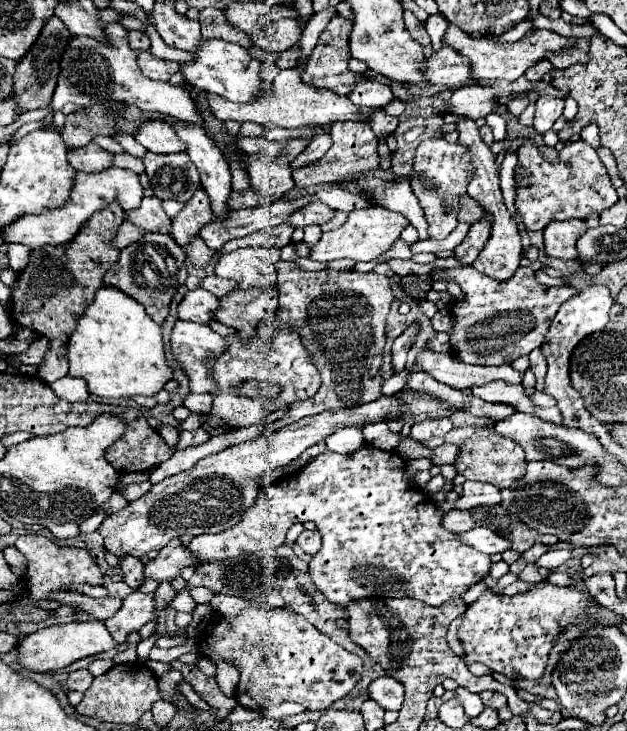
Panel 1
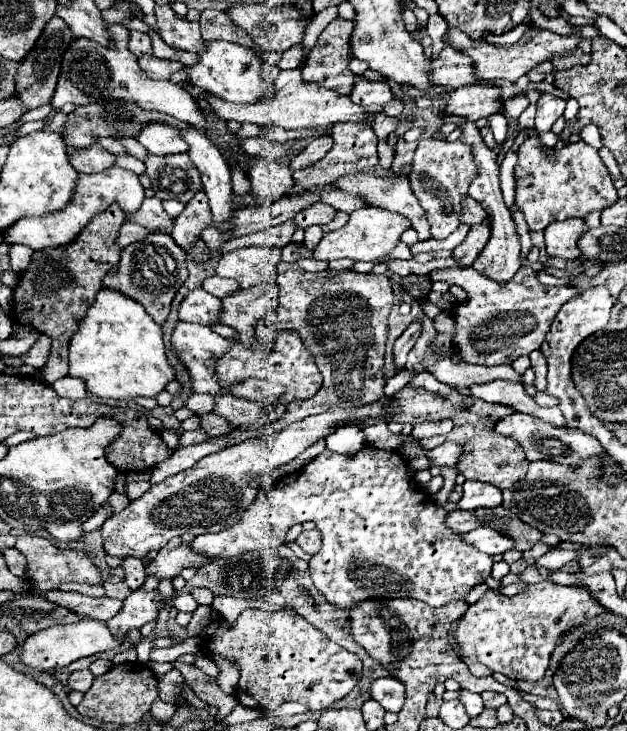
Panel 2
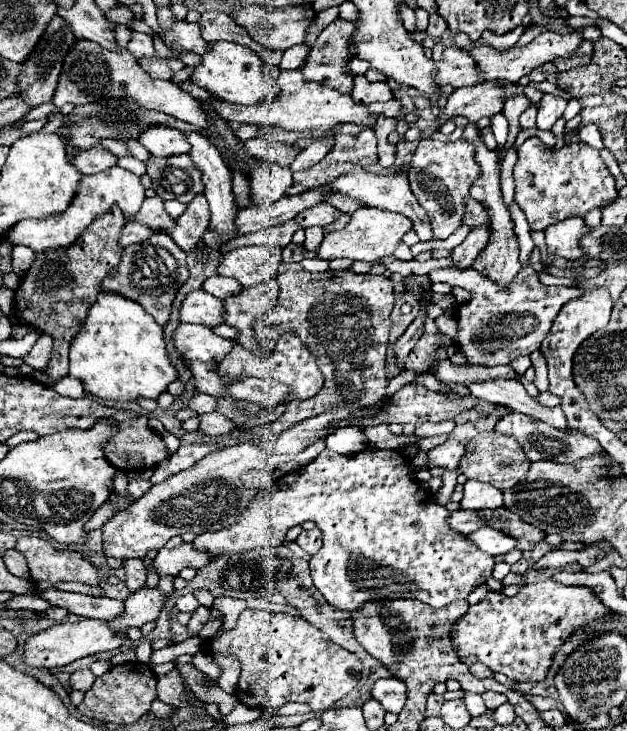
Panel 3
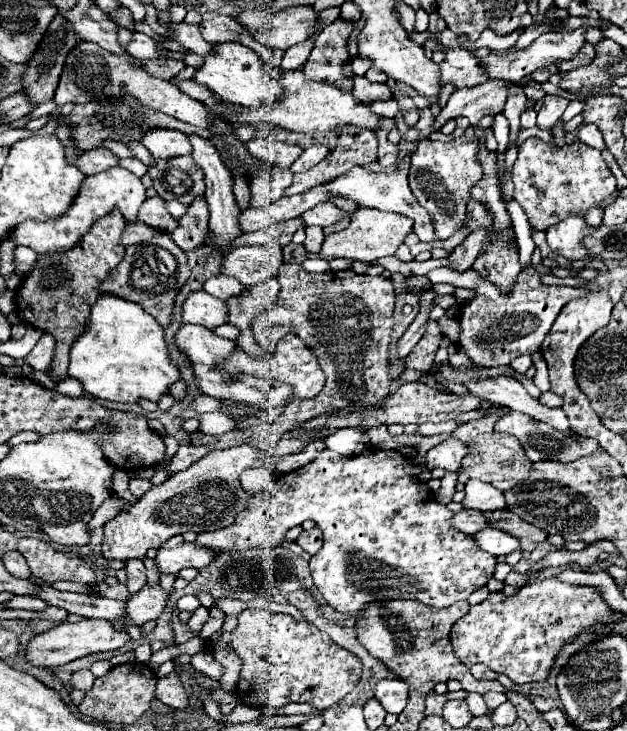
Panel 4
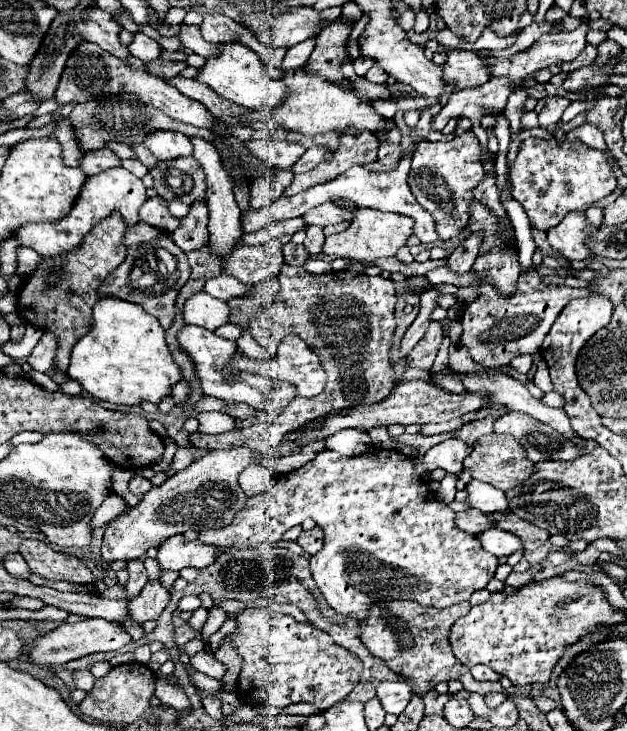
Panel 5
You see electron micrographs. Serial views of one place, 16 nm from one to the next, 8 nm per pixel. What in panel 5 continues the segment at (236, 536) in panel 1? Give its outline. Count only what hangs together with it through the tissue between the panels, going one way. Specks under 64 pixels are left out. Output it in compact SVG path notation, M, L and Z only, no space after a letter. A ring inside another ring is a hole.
M324 450L306 466L274 477L274 486L250 497L244 512L236 514L234 524L200 532L198 540L216 546L222 552L234 548L246 550L264 542L276 544L290 526L312 518L324 532L324 548L310 559L312 578L336 612L360 620L366 618L370 604L384 600L416 600L424 606L448 608L468 600L474 590L484 588L494 576L498 558L482 550L472 534L466 534L452 524L454 512L438 502L428 484L420 480L420 474L424 472L428 472L428 460L416 462L398 450L374 450L354 458Z

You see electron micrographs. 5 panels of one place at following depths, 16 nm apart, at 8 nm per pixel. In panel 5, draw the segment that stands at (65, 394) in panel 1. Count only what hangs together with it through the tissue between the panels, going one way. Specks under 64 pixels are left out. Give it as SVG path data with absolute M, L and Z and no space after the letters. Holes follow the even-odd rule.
M70 378L70 380L62 382L62 384L58 384L58 390L60 390L62 394L70 394L70 396L80 396L80 394L82 394L82 384L80 384L78 380Z

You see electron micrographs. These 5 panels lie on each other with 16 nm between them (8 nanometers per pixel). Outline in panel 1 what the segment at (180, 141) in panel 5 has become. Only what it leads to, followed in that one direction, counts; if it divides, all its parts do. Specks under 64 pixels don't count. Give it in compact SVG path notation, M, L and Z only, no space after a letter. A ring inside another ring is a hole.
M140 120L134 138L150 152L168 154L168 152L182 152L184 144L176 138L176 132L164 120Z

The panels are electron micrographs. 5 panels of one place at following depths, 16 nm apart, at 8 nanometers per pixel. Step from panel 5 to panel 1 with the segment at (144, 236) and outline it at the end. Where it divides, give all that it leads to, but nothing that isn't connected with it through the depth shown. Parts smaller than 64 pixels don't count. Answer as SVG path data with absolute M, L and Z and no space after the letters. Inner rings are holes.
M124 222L124 224L120 224L120 228L118 228L116 236L112 238L112 246L114 246L114 248L118 248L118 250L122 250L122 248L126 248L128 244L132 244L132 242L140 240L144 234L146 234L146 232L144 232L142 228L138 228L138 226L134 226L134 224Z

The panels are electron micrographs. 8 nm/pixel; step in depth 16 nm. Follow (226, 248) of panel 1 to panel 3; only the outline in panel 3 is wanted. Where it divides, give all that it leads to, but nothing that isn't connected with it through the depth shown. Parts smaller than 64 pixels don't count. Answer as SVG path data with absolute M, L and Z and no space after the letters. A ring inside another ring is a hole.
M288 220L284 224L278 224L278 226L270 226L270 228L264 228L260 232L252 232L252 234L244 234L244 236L236 236L232 238L224 248L222 248L222 254L224 252L230 252L230 250L236 250L236 248L242 248L242 246L266 246L266 244L276 244L280 248L288 246L292 242L292 234L298 230L298 222L294 220Z

